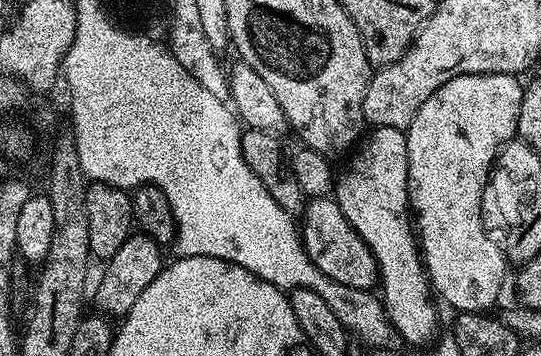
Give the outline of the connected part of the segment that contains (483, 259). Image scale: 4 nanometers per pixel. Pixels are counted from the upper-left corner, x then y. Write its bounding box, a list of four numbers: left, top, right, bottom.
[405,72,525,314]

